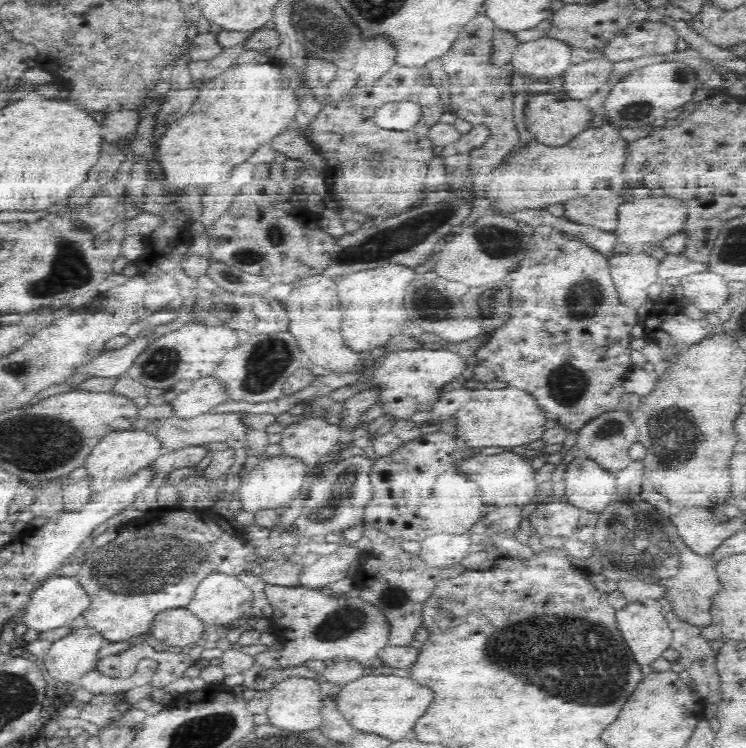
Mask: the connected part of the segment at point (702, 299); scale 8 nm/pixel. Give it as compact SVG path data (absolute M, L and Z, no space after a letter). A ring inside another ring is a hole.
M706 270L689 274L680 284L683 288L682 302L694 304L706 314L715 313L728 300L725 278L718 273Z

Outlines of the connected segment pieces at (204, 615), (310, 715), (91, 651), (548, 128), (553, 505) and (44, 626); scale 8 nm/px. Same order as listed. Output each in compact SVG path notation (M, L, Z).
M216 571L194 590L187 609L205 624L228 625L250 613L253 595L236 575Z
M288 677L277 682L273 691L266 710L272 726L294 732L319 728L322 691L314 679Z
M72 628L58 640L54 640L41 661L52 680L72 683L74 678L82 676L84 672L94 668L94 660L102 649L105 641L103 636L94 628Z
M551 90L546 94L533 93L526 97L525 126L532 138L541 144L549 146L561 146L573 140L584 129L590 128L592 112L582 99L574 99L565 94L565 91L554 92Z
M546 498L537 505L537 509L530 516L530 521L540 535L550 534L568 539L578 524L581 511L564 498L555 501Z
M57 574L47 582L42 583L38 590L35 590L26 609L26 614L22 622L27 628L33 628L36 631L50 630L61 626L69 626L78 616L83 615L85 610L90 608L92 599L88 589L80 575L62 576Z

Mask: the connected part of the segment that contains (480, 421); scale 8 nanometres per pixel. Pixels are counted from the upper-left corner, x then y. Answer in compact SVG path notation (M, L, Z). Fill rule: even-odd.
M514 387L480 389L451 418L457 420L456 438L464 446L476 450L484 446L502 446L510 449L534 442L545 430L543 424L546 421L534 398Z

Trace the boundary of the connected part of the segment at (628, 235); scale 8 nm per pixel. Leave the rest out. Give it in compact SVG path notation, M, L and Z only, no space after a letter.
M649 196L634 198L622 203L618 208L617 226L614 228L615 244L624 244L624 248L639 250L644 244L658 245L660 241L680 233L687 216L687 206L670 197Z

